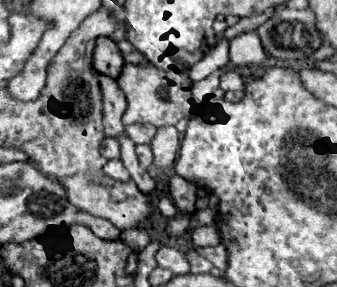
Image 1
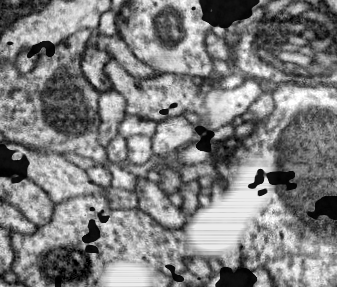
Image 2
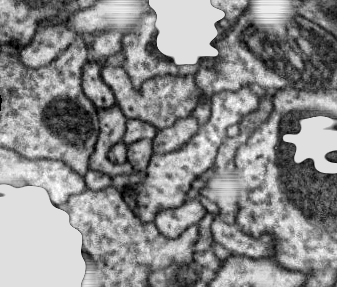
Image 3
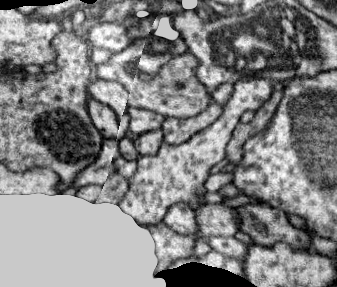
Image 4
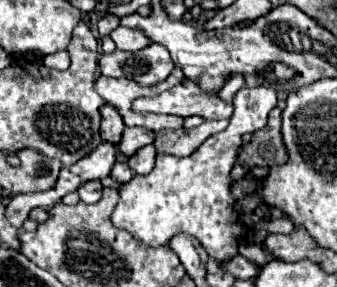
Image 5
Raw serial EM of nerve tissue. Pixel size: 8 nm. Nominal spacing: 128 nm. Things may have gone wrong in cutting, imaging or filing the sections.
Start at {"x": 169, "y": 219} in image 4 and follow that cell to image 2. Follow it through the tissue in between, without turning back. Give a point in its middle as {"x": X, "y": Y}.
{"x": 150, "y": 198}

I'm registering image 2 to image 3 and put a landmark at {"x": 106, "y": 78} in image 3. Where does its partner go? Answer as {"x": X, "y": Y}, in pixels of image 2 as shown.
{"x": 104, "y": 75}

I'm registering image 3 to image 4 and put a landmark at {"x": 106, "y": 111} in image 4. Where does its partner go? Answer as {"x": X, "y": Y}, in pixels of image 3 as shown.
{"x": 110, "y": 101}

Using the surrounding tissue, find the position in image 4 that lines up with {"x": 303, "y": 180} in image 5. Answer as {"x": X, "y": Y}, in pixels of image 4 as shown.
{"x": 309, "y": 158}

